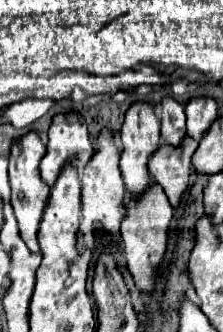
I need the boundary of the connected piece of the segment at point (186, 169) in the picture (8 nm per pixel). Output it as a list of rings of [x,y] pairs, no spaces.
[[[187,136],[181,150],[173,152],[163,144],[153,154],[153,160],[149,160],[149,172],[167,194],[173,208],[179,206],[179,200],[187,190],[189,174],[191,174],[191,156],[195,150],[197,150],[197,142]]]

